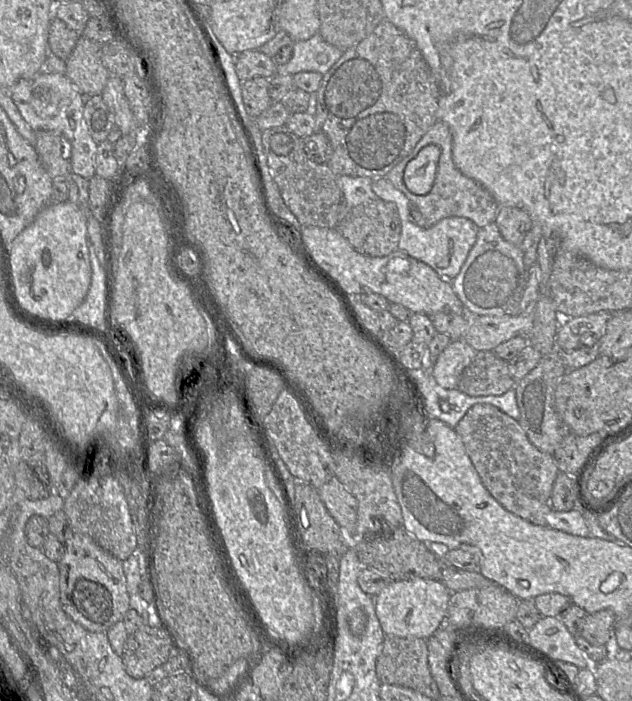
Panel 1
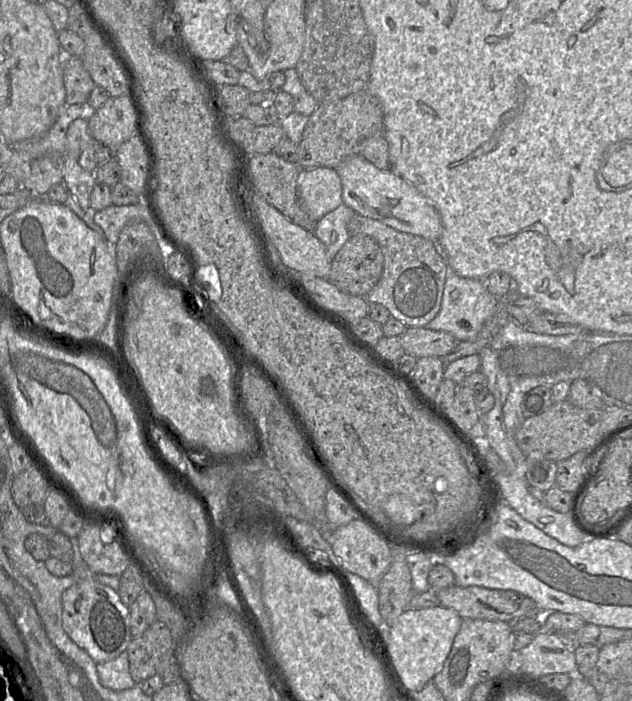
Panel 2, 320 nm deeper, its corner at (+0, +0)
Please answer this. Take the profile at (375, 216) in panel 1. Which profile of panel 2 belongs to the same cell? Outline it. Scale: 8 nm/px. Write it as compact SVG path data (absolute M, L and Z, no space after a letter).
M370 236L349 237L332 260L328 279L342 292L366 297L379 282L384 268L384 254Z

